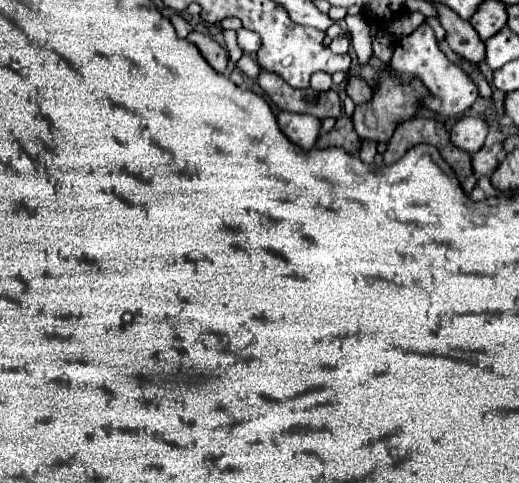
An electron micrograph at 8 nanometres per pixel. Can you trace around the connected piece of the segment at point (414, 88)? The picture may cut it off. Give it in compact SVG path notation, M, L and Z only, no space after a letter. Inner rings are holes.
M390 75L390 79L396 79L396 87L378 87L374 99L370 103L358 105L352 115L354 129L362 139L372 139L378 143L388 141L396 125L410 119L416 111L416 103L420 101L420 97L426 95L426 89L422 87L422 83L418 83L418 79L410 85L400 83L394 75ZM368 111L376 117L374 127L368 127L364 121Z

